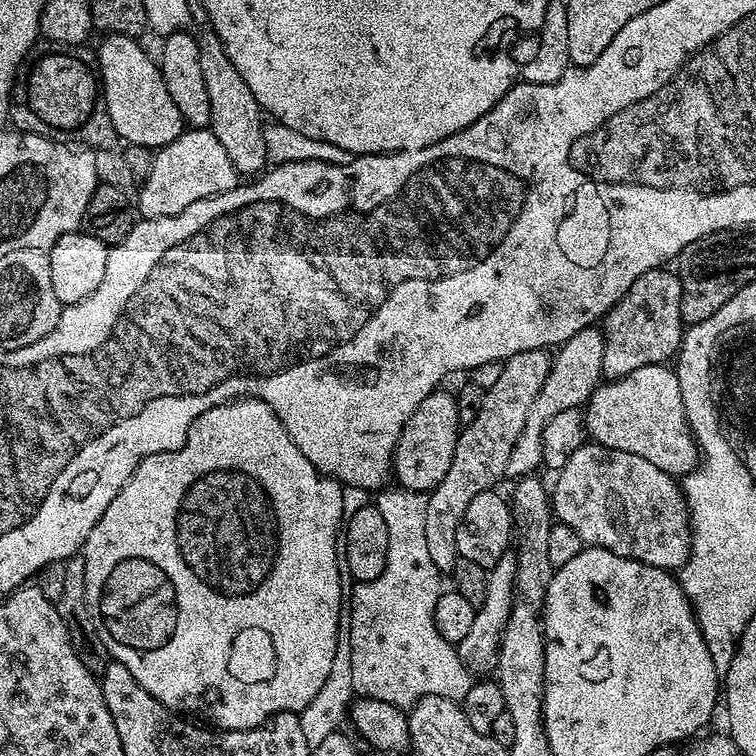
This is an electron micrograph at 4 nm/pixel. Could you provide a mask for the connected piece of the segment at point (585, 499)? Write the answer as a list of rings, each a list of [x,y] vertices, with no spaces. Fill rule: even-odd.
[[[586,442],[578,450],[574,450],[574,454],[570,454],[566,466],[559,469],[557,476],[560,477],[556,480],[556,489],[553,487],[550,492],[552,511],[559,523],[570,526],[570,530],[574,530],[574,534],[578,534],[581,545],[605,548],[614,554],[637,560],[643,564],[649,564],[655,568],[678,570],[688,561],[690,529],[688,506],[684,499],[684,493],[681,492],[681,485],[678,483],[677,477],[670,475],[668,472],[658,470],[658,466],[654,466],[654,462],[646,462],[646,458],[638,458],[638,454],[626,454],[626,450],[614,450],[613,448],[607,448],[605,444]]]

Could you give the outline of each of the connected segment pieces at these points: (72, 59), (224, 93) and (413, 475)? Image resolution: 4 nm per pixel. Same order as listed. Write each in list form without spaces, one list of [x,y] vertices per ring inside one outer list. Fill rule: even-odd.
[[[56,50],[52,57],[42,57],[40,68],[33,70],[28,80],[28,108],[42,123],[72,132],[81,128],[98,108],[98,76],[78,57],[64,52],[67,51]]]
[[[206,28],[197,37],[199,42],[199,58],[201,59],[202,78],[206,79],[206,94],[210,97],[210,130],[218,142],[222,142],[230,162],[234,162],[237,173],[252,178],[265,171],[269,163],[266,142],[263,141],[265,121],[260,121],[262,109],[260,103],[250,93],[242,76],[235,69],[224,43],[215,31]]]
[[[434,390],[426,398],[422,398],[418,410],[410,414],[398,438],[398,446],[392,456],[392,471],[395,483],[408,492],[431,493],[438,486],[438,482],[446,478],[446,470],[450,470],[461,425],[456,396],[452,392],[450,394],[444,391]]]

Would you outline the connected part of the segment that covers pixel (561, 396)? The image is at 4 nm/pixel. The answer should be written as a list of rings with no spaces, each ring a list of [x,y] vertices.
[[[596,326],[578,330],[578,334],[574,334],[565,344],[555,349],[550,374],[546,374],[546,382],[542,382],[542,390],[538,390],[538,398],[534,398],[534,406],[530,406],[530,414],[526,414],[526,426],[522,426],[522,434],[518,434],[518,442],[514,442],[514,450],[510,450],[510,459],[506,462],[504,471],[505,477],[531,476],[537,471],[536,467],[539,469],[543,465],[542,432],[546,430],[546,422],[550,422],[550,418],[554,418],[554,414],[562,410],[587,405],[592,392],[602,383],[603,353],[604,334]]]

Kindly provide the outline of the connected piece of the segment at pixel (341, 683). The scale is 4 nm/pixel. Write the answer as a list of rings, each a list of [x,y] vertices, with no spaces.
[[[343,548],[337,549],[338,558],[339,586],[339,618],[338,618],[338,637],[337,645],[334,650],[333,665],[322,684],[321,690],[314,696],[314,701],[307,704],[301,713],[299,713],[299,722],[301,723],[302,734],[305,735],[306,744],[310,746],[313,752],[323,743],[327,735],[341,729],[343,720],[347,719],[351,702],[354,698],[353,674],[351,673],[351,649],[350,649],[350,627],[352,617],[352,594],[355,588],[355,580],[350,574],[349,563],[346,562],[346,552]]]

